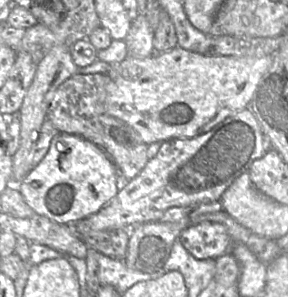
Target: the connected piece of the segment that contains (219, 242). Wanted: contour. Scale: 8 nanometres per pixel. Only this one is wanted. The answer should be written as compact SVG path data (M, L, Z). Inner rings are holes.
M208 221L189 225L181 232L178 241L190 255L199 260L216 259L230 252L232 245L226 228Z

